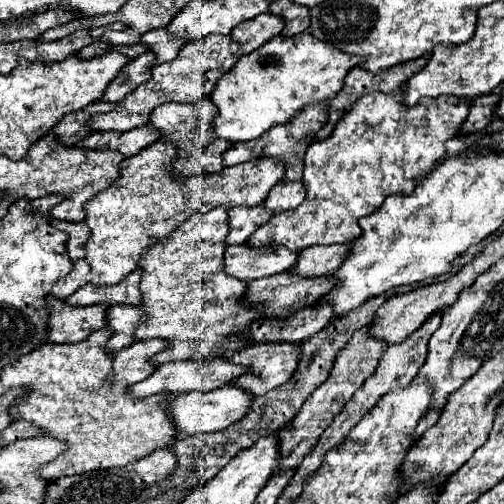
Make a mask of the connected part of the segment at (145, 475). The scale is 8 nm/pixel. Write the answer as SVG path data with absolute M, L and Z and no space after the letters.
M158 449L150 453L148 457L130 465L130 469L134 469L146 481L146 485L162 483L164 479L168 479L174 473L176 467L178 467L176 457L170 449Z

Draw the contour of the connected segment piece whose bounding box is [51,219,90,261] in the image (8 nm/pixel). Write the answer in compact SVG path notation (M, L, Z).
M51 220L51 224L62 231L68 231L68 255L72 261L78 261L84 257L84 245L90 239L90 227L86 221L70 223L70 221Z

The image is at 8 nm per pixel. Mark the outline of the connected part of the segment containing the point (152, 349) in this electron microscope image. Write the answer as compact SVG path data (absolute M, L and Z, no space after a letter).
M150 339L150 341L138 341L126 349L120 349L118 353L114 353L114 375L110 377L110 381L126 383L126 385L144 381L156 369L150 363L150 357L160 353L166 347L170 347L170 341Z

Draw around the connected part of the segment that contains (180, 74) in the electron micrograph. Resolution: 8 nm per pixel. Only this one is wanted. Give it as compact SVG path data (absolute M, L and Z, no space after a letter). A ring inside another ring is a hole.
M262 13L262 17L254 17L242 25L238 25L230 35L218 37L206 37L206 41L188 41L178 57L170 63L156 65L152 69L152 79L144 85L140 85L136 91L132 91L124 101L118 103L118 107L110 113L94 115L90 121L92 131L130 131L134 127L142 127L150 121L150 113L162 105L162 103L194 103L200 101L204 95L210 95L214 91L216 81L234 67L234 63L246 55L256 51L264 41L272 39L274 35L280 35L284 29L284 19L274 13Z

